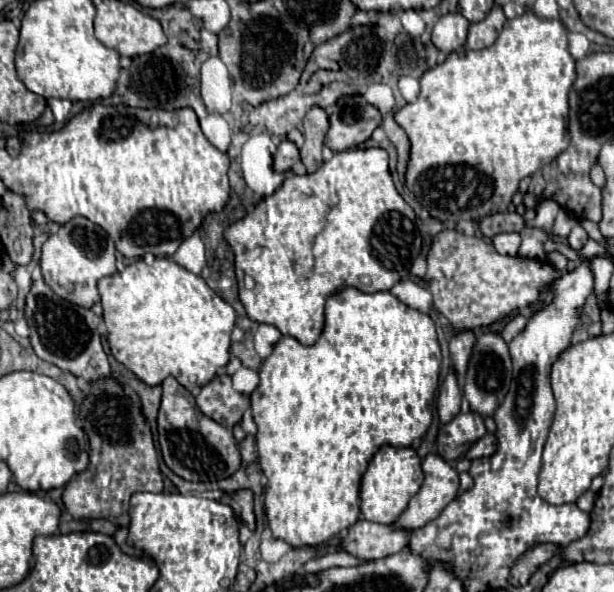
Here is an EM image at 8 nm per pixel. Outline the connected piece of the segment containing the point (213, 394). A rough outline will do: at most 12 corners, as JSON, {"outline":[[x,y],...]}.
{"outline":[[217,375],[197,395],[203,415],[231,429],[249,397]]}

